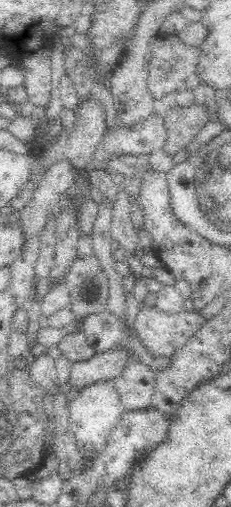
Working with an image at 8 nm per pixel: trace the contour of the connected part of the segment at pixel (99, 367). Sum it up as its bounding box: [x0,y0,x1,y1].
[67,341,131,392]

